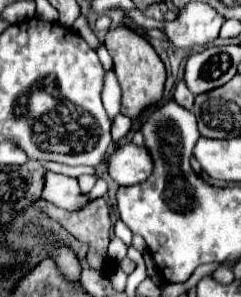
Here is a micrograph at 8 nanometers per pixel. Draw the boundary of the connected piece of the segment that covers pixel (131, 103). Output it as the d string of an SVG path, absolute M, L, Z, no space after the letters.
M118 25L116 29L110 27L104 37L104 43L114 61L114 71L118 75L118 83L122 89L122 105L128 109L128 117L136 119L142 113L142 109L162 99L164 81L166 81L164 63L154 51L154 47L142 35L138 35L126 25Z

